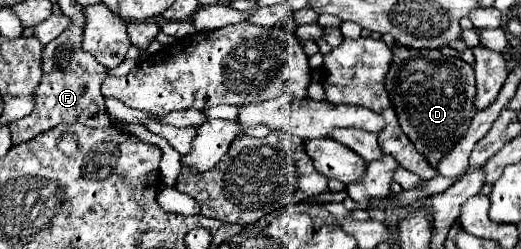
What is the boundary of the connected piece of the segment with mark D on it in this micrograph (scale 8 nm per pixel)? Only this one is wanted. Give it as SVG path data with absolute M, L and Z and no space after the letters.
M393 43L393 61L385 77L385 89L389 93L389 99L397 111L399 127L409 137L413 147L429 161L431 167L437 167L437 163L465 137L467 127L477 113L475 107L475 71L471 65L457 57L447 57L441 51L431 49L407 49L403 45Z

